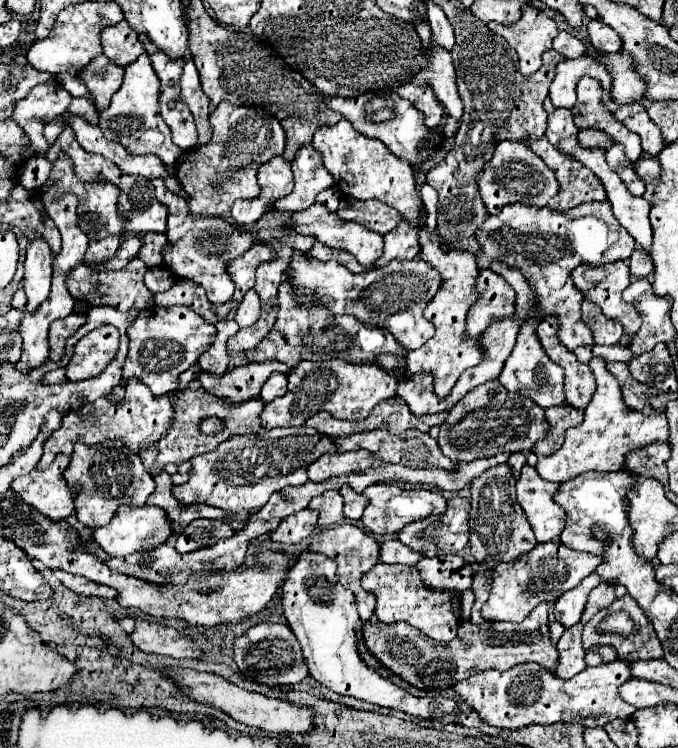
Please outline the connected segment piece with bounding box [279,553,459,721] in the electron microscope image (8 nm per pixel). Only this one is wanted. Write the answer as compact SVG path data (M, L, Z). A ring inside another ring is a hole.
M301 553L295 567L287 575L287 581L281 587L279 607L283 609L289 627L293 629L293 633L301 643L309 675L335 693L351 695L379 707L399 709L415 717L435 721L445 715L457 713L459 705L453 697L435 697L435 699L415 697L403 687L391 683L391 679L381 677L373 667L369 667L361 659L355 637L355 627L359 623L355 597L353 593L335 591L337 585L335 567L337 567L335 561L331 561L321 553Z

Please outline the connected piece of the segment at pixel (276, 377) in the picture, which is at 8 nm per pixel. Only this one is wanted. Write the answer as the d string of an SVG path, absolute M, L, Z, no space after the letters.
M275 371L275 373L271 373L271 377L265 381L265 385L261 389L261 401L269 403L281 395L285 395L285 375Z

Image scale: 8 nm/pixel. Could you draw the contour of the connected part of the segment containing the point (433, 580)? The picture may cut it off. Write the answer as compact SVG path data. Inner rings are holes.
M441 555L417 563L421 583L435 591L465 591L471 587L469 563L459 555Z

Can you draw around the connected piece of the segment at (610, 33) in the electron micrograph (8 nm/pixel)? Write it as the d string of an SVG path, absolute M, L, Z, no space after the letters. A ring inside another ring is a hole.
M593 19L587 27L589 31L589 41L595 49L621 49L621 37L603 21Z

